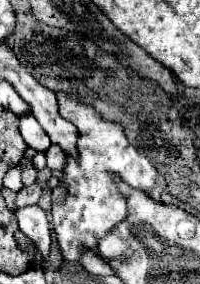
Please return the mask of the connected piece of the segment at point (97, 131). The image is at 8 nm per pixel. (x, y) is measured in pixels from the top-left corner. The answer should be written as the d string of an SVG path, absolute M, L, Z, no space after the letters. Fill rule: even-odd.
M57 91L59 113L63 119L73 123L79 131L77 139L77 159L67 155L67 165L63 167L61 185L67 189L63 201L53 203L51 221L57 235L57 245L61 257L69 263L81 263L83 251L93 251L99 255L99 237L105 237L127 219L127 203L123 201L123 193L117 189L115 177L153 197L153 189L157 187L157 169L151 165L147 157L141 157L135 147L129 145L121 123L103 119L101 113L95 111L93 105L77 101L77 97Z

